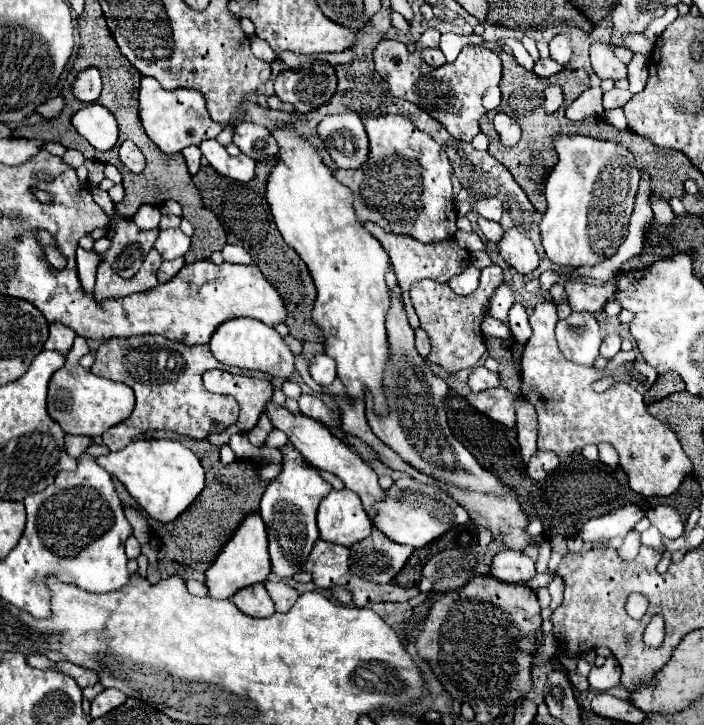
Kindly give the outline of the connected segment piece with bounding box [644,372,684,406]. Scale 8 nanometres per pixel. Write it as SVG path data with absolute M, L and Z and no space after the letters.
M666 372L666 374L662 374L662 376L656 380L656 384L650 388L650 392L644 394L644 404L648 406L648 404L658 402L658 400L662 400L664 396L674 394L674 392L680 392L680 390L684 390L682 378L680 378L676 372Z

